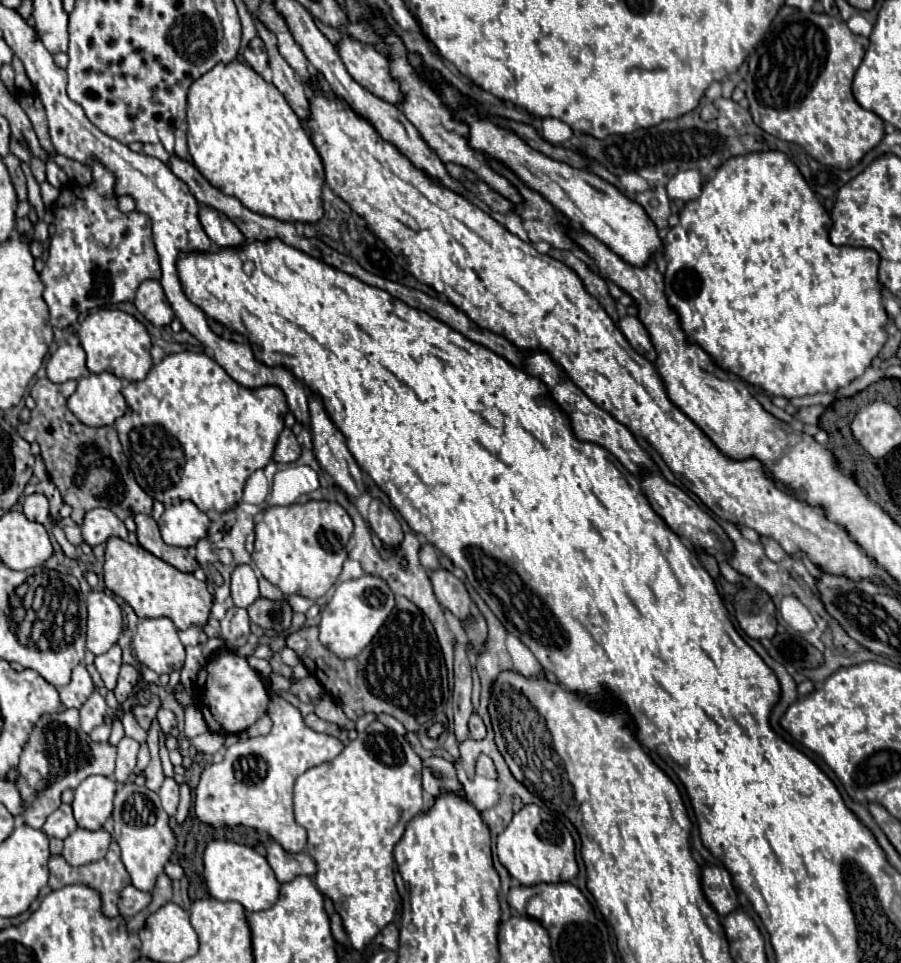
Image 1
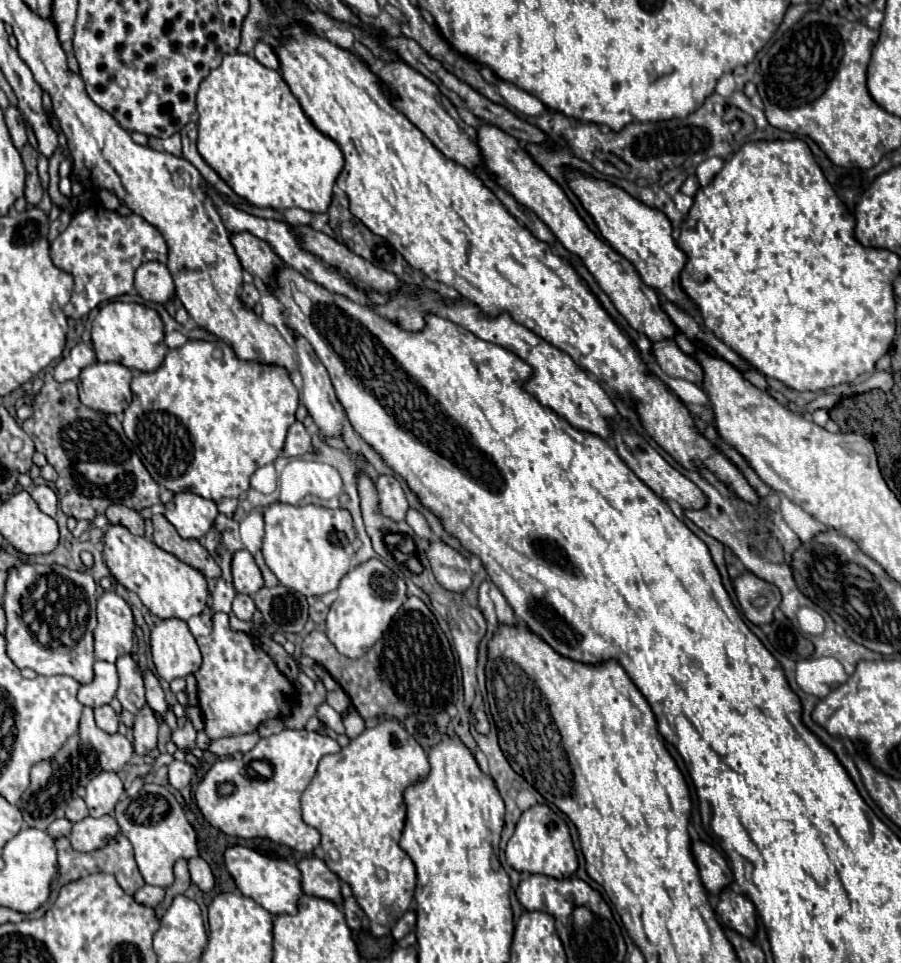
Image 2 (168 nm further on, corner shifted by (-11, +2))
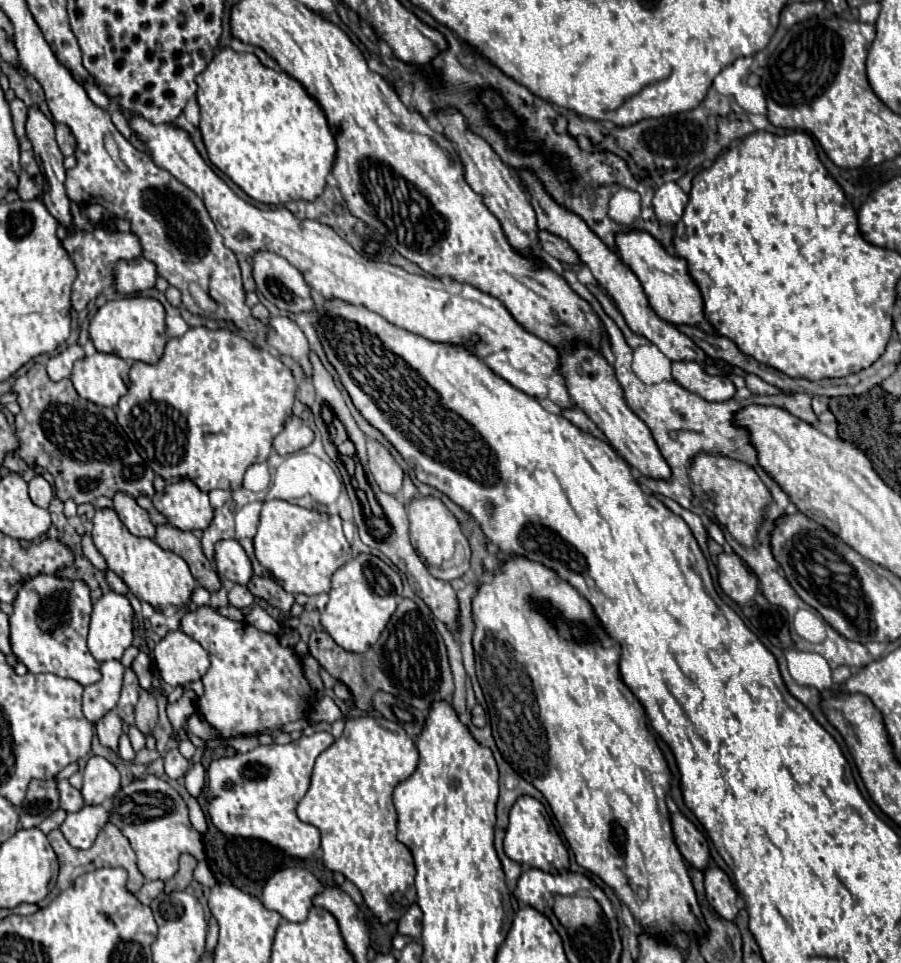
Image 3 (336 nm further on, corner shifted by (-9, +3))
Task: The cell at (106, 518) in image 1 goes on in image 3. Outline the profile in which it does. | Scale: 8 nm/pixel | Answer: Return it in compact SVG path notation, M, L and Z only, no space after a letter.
M118 492L118 496L114 496L114 510L120 516L120 520L124 522L124 526L134 534L134 536L146 536L146 538L154 538L154 524L148 518L148 512L142 510L134 498Z

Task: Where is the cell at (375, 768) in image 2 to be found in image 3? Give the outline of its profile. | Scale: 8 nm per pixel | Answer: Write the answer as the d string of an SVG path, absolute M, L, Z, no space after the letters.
M370 716L348 718L344 734L316 758L312 784L298 804L298 818L306 824L316 826L322 834L322 860L326 868L344 874L362 892L366 906L382 924L398 920L416 902L414 858L410 850L396 840L398 814L392 804L392 790L396 788L396 784L404 782L416 770L416 766L416 744L410 740L410 736L406 736L400 724Z

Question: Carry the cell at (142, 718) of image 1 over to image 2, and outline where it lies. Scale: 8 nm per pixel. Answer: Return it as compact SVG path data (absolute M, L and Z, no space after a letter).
M124 655L116 661L118 667L118 677L120 677L120 687L118 687L118 701L122 707L130 713L138 713L138 709L146 703L144 699L144 683L142 683L142 671L138 663L130 657Z

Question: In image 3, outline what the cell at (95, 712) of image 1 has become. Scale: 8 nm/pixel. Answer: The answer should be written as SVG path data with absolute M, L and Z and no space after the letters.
M110 710L106 712L98 722L96 722L96 734L100 738L100 742L112 750L118 748L118 738L122 734L122 720L120 716Z

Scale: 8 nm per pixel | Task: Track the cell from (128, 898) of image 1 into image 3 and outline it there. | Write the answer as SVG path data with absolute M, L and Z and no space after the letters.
M154 880L154 882L144 882L144 886L140 888L140 892L136 894L136 898L144 904L144 906L150 906L150 902L164 890L164 882L160 880Z

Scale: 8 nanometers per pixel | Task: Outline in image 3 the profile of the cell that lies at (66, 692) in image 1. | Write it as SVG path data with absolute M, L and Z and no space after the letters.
M118 660L100 664L102 680L84 688L82 712L90 722L98 722L108 710L112 710L120 698L124 666Z

